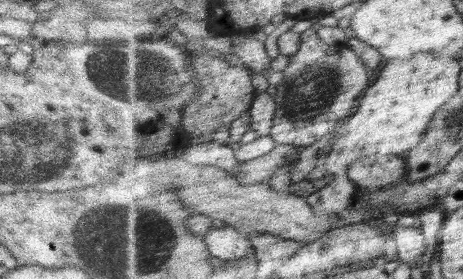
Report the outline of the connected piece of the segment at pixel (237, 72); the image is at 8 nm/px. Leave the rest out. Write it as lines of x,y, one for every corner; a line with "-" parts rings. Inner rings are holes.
194,56
190,62
200,89
190,104
182,110
182,123
185,131
193,135
191,146
196,146
212,141
213,133
219,128
231,126
235,120
241,118
241,114
250,111
256,102
257,88
249,69
245,65
229,64
225,56

